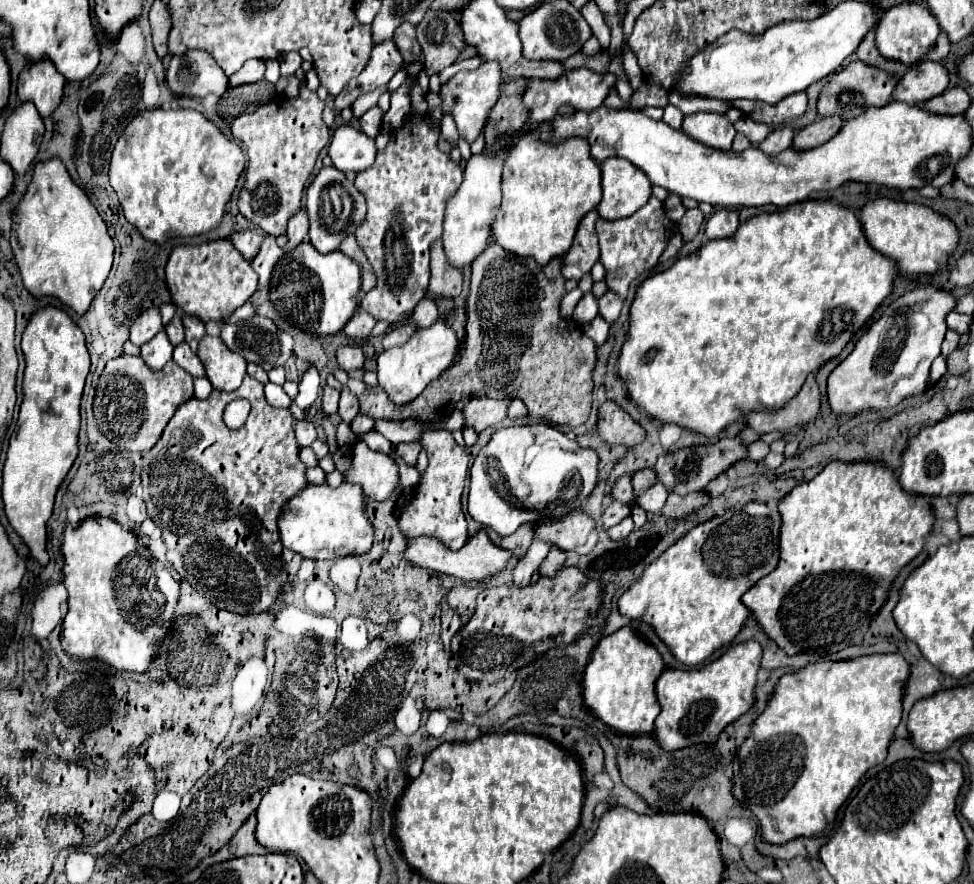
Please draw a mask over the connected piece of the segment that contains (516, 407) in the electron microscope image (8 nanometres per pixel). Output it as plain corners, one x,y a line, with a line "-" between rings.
514,400
514,402
510,402
510,408
508,408
508,418
524,418
524,416
528,416
528,408
526,408
526,404
522,402
522,400

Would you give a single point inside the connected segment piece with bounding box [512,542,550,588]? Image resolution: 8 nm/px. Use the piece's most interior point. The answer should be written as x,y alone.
530,562

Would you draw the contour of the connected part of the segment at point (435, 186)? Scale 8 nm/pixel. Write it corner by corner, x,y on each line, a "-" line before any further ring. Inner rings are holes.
440,108
420,116
410,114
404,126
392,132
386,150
376,154
376,162
354,180
368,202
368,218
356,230
356,240
378,280
360,306
390,326
396,326
404,314
412,314
424,298
430,280
430,246
442,236
446,204
462,184
462,164
454,164
436,146
440,118

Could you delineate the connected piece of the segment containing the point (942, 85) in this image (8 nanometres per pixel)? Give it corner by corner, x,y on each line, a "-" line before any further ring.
926,60
908,70
904,82
894,88
892,98
906,102
910,106
918,106
936,94
942,94
950,84
950,74
942,62

